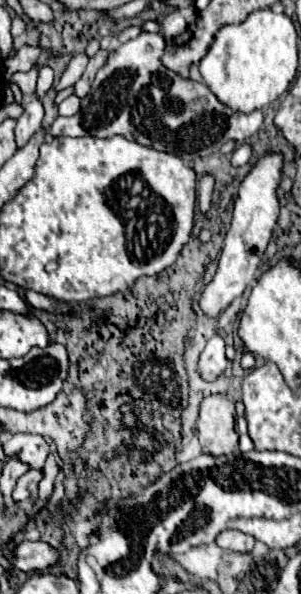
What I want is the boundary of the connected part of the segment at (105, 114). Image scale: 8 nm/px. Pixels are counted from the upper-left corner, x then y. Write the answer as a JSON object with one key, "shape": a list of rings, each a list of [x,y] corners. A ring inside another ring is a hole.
{"shape":[[[141,33],[137,39],[131,39],[115,49],[115,53],[109,53],[109,59],[105,67],[97,71],[97,77],[91,85],[91,91],[85,99],[81,99],[81,111],[73,117],[57,117],[51,131],[53,137],[85,137],[87,133],[93,137],[113,137],[123,135],[127,139],[135,139],[137,143],[145,147],[153,147],[157,151],[175,153],[183,161],[193,161],[197,157],[207,157],[211,153],[217,153],[223,145],[223,141],[245,141],[251,135],[259,131],[263,125],[263,113],[253,111],[249,115],[239,113],[223,105],[205,83],[195,83],[191,79],[181,79],[177,73],[165,69],[161,65],[161,55],[165,49],[165,39],[159,33]]]}

